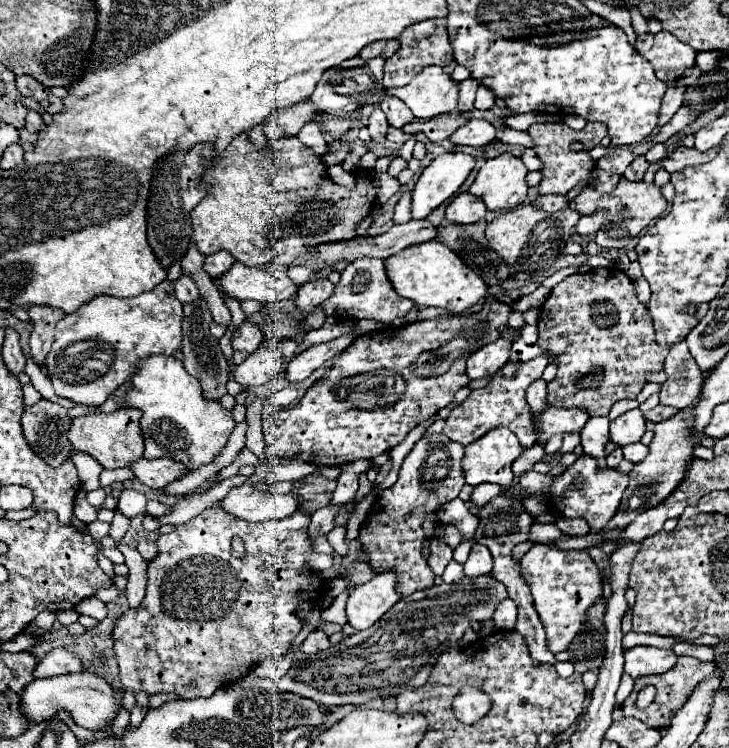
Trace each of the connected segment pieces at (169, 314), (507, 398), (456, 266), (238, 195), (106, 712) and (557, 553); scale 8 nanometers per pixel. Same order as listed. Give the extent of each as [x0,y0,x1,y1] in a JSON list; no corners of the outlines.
[[46,280,182,406],[444,352,554,448],[386,240,490,312],[190,134,378,266],[22,672,124,732],[520,544,604,654]]

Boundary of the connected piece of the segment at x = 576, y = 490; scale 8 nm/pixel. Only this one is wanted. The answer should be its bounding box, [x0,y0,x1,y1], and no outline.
[540,454,630,532]

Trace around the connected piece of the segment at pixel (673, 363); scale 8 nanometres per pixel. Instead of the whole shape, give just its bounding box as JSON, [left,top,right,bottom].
[660,343,702,410]

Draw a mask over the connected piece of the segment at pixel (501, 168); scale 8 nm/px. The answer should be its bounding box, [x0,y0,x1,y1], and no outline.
[468,152,526,210]

